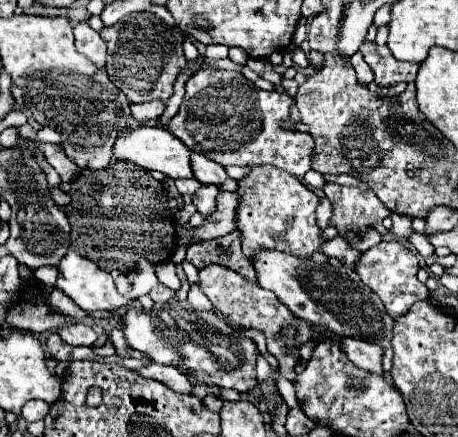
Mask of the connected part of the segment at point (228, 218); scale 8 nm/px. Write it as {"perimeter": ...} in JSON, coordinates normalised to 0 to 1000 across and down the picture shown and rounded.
{"perimeter":[[[478,439],[474,449],[474,481],[434,526],[439,549],[461,549],[491,540],[496,531],[513,526],[517,517],[517,439]]]}

